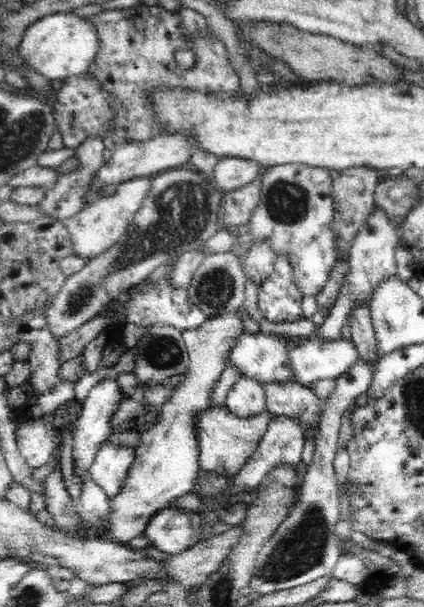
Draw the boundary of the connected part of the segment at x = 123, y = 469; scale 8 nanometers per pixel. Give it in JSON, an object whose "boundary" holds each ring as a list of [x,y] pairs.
{"boundary":[[[108,440],[97,450],[88,474],[109,499],[113,499],[123,489],[134,455],[134,448]]]}

